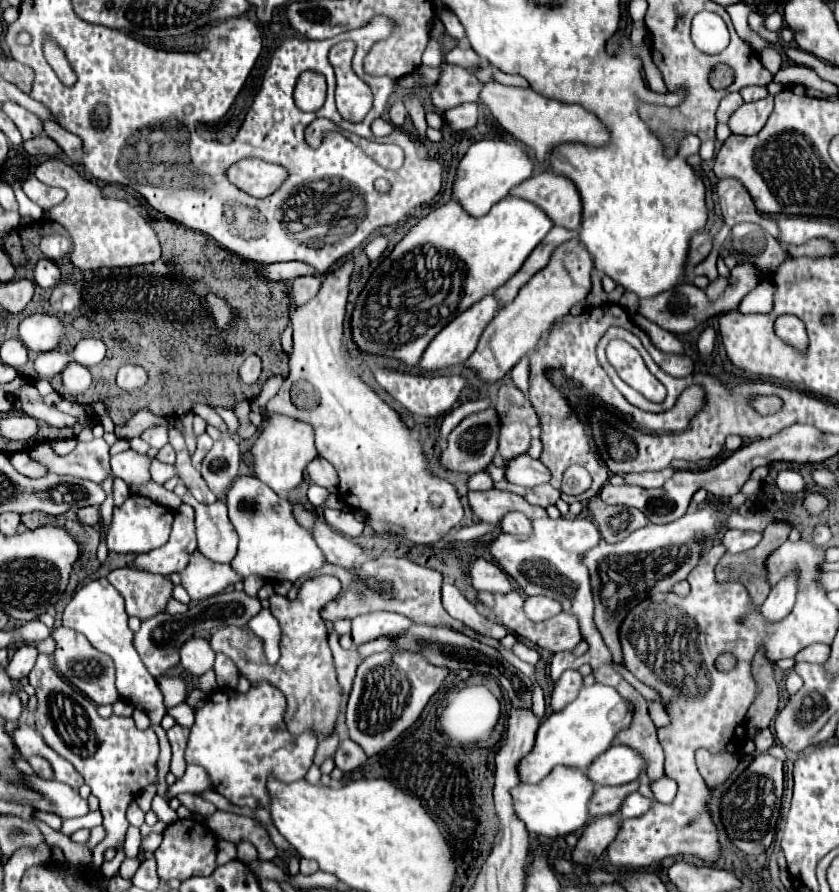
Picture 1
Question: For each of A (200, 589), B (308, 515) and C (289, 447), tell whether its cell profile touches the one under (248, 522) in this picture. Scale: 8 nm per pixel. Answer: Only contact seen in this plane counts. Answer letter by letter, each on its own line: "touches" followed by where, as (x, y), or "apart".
A: touches (235, 573)
B: touches (297, 520)
C: touches (268, 485)

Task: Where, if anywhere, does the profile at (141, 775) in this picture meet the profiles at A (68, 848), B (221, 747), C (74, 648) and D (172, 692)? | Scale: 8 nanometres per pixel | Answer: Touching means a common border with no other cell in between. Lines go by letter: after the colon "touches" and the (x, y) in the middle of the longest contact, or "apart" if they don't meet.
A: touches (92, 861)
B: apart
C: touches (71, 682)
D: apart

